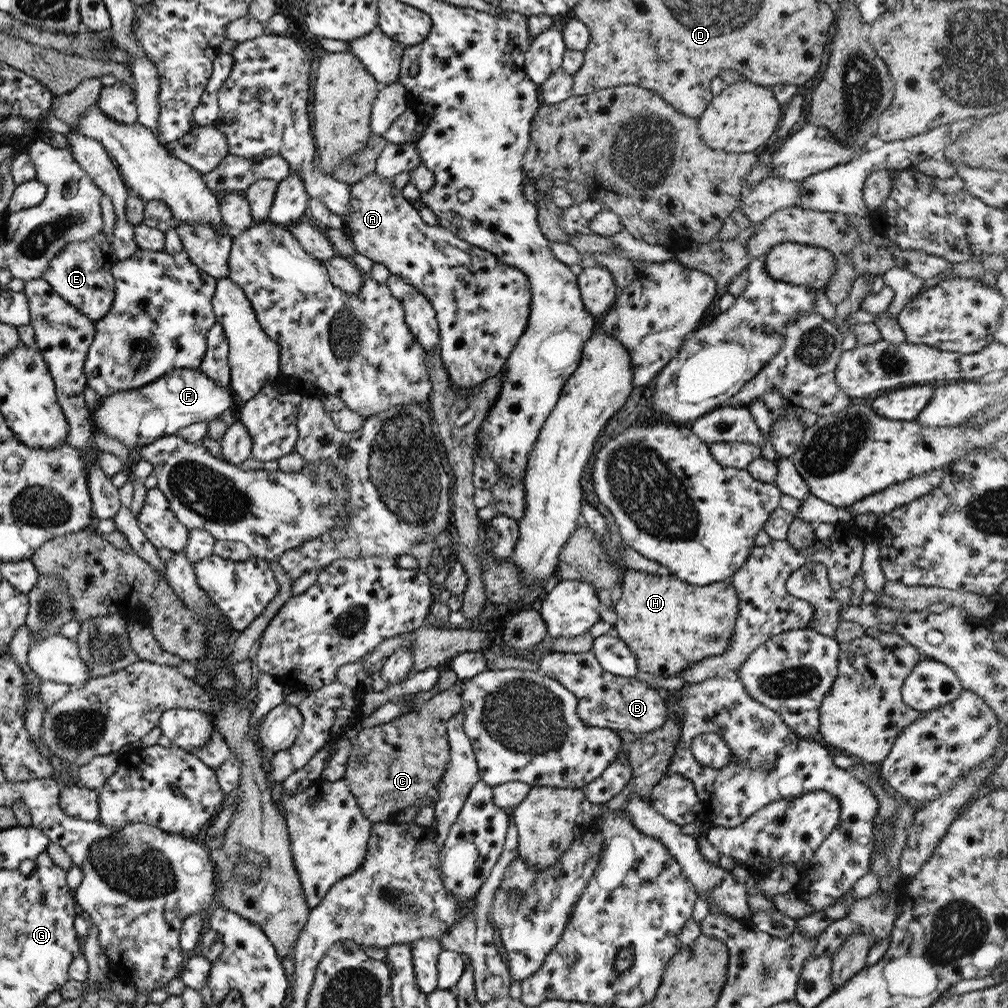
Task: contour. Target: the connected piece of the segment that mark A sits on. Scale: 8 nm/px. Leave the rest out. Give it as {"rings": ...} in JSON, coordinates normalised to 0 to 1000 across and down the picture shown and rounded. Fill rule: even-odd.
{"rings":[[[371,169],[369,172],[359,176],[354,182],[350,182],[346,187],[346,211],[344,215],[339,216],[341,221],[341,229],[346,233],[351,240],[351,244],[355,251],[363,256],[367,256],[369,260],[376,260],[380,262],[391,274],[398,274],[401,281],[413,285],[417,291],[421,292],[423,296],[429,301],[432,308],[432,314],[436,323],[436,344],[438,347],[437,353],[439,359],[439,364],[442,366],[446,377],[453,385],[453,388],[464,388],[474,383],[480,377],[491,374],[499,369],[501,359],[504,352],[508,347],[508,344],[514,339],[516,332],[520,329],[522,320],[525,314],[525,300],[527,297],[528,289],[526,289],[526,283],[524,283],[524,275],[513,266],[500,262],[491,252],[478,248],[473,244],[464,242],[461,238],[454,236],[447,228],[442,228],[438,223],[427,224],[415,213],[416,207],[412,201],[407,200],[399,191],[393,188],[391,182],[378,178],[378,175]]]}

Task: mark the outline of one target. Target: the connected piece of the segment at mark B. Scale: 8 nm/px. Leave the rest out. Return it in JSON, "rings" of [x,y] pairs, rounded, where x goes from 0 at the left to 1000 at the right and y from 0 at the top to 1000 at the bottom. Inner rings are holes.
{"rings":[[[587,645],[578,648],[548,646],[535,656],[535,665],[544,673],[553,675],[572,692],[572,707],[583,720],[621,724],[635,729],[655,722],[661,714],[660,693],[652,685],[629,672],[601,667]]]}

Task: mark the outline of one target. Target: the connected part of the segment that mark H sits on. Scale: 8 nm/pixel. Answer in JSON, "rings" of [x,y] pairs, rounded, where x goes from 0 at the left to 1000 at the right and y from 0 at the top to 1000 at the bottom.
{"rings":[[[621,564],[616,575],[617,591],[609,599],[610,631],[615,632],[632,653],[635,667],[667,672],[693,655],[712,652],[723,640],[732,615],[733,593],[724,576],[688,580],[664,569],[653,571],[636,565]]]}

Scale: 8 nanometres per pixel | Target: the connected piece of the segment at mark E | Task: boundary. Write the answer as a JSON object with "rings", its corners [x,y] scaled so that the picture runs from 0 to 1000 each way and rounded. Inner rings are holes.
{"rings":[[[98,230],[85,240],[72,240],[57,252],[44,269],[43,278],[52,284],[69,304],[78,308],[92,318],[103,315],[108,311],[113,298],[113,275],[111,263],[116,259],[104,230]]]}

